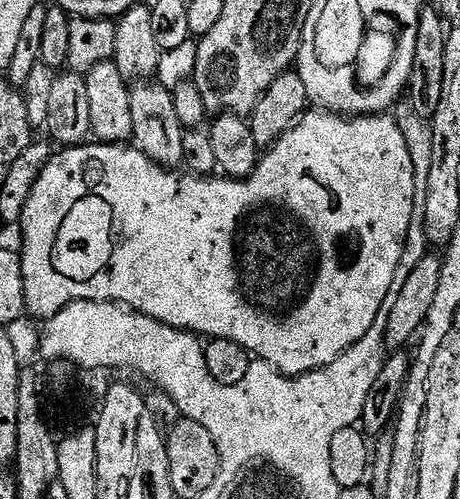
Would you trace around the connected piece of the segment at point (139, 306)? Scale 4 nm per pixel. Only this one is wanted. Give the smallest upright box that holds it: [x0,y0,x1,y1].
[21,111,417,377]

